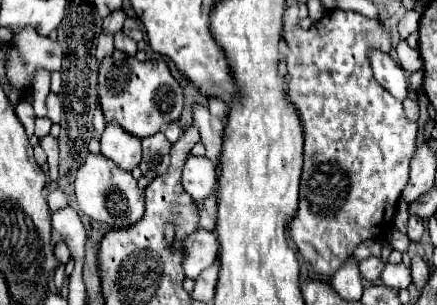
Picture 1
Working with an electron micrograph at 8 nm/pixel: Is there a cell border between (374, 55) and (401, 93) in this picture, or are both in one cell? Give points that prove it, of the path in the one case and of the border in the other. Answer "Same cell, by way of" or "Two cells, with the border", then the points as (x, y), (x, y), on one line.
Same cell, by way of (383, 72), (398, 86)

